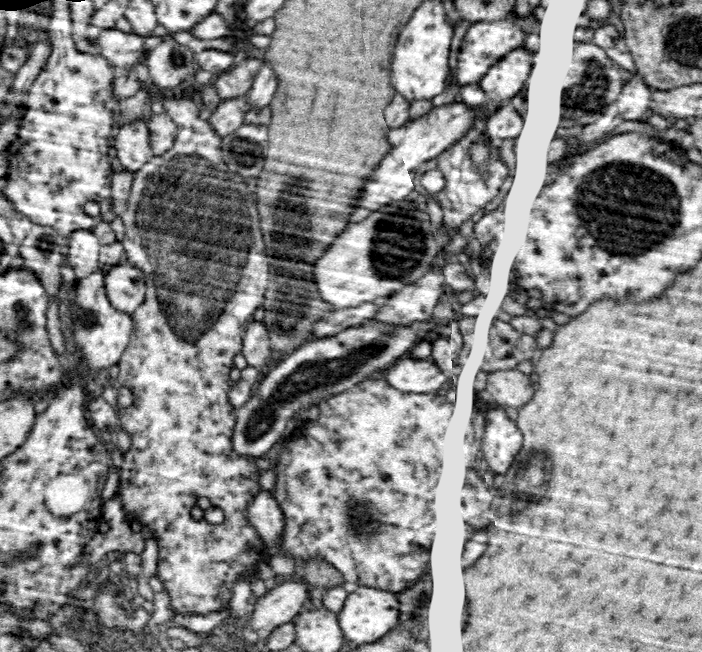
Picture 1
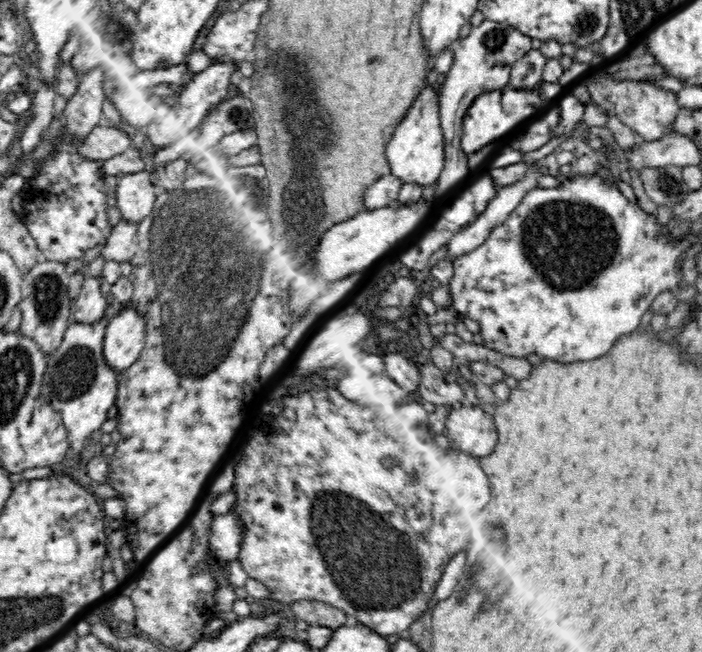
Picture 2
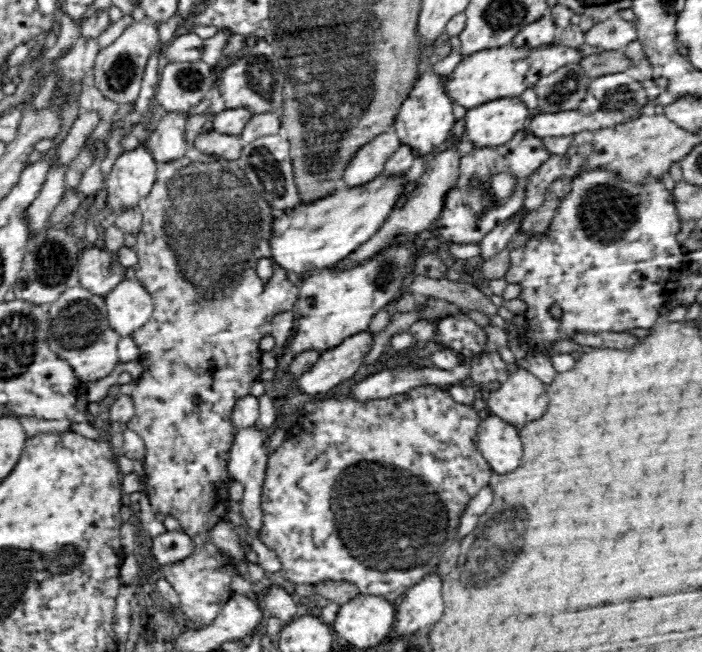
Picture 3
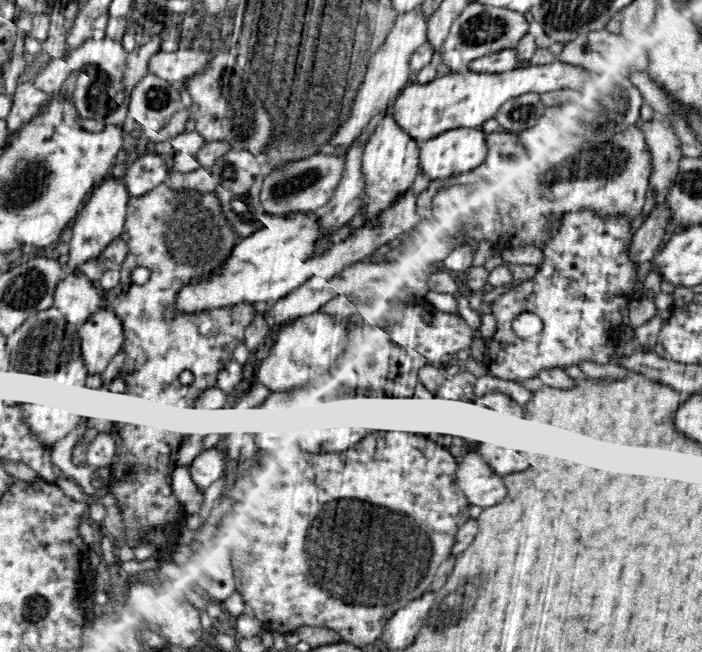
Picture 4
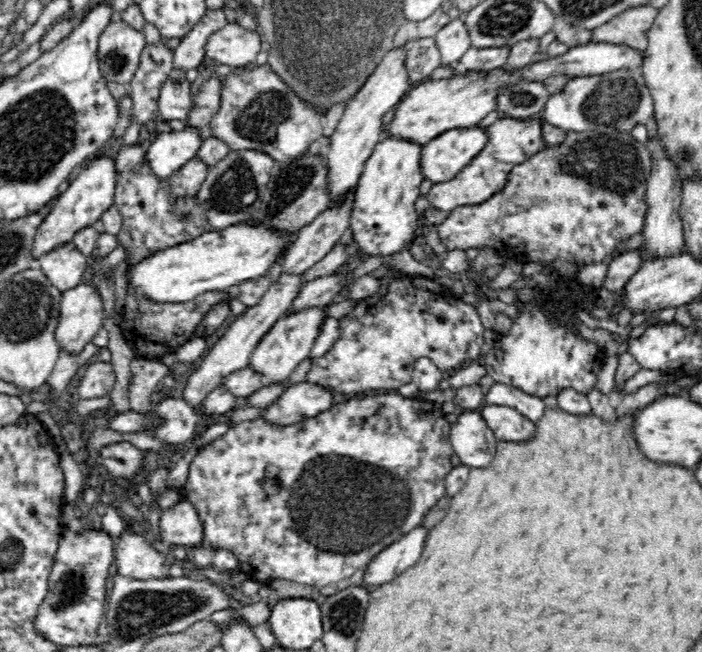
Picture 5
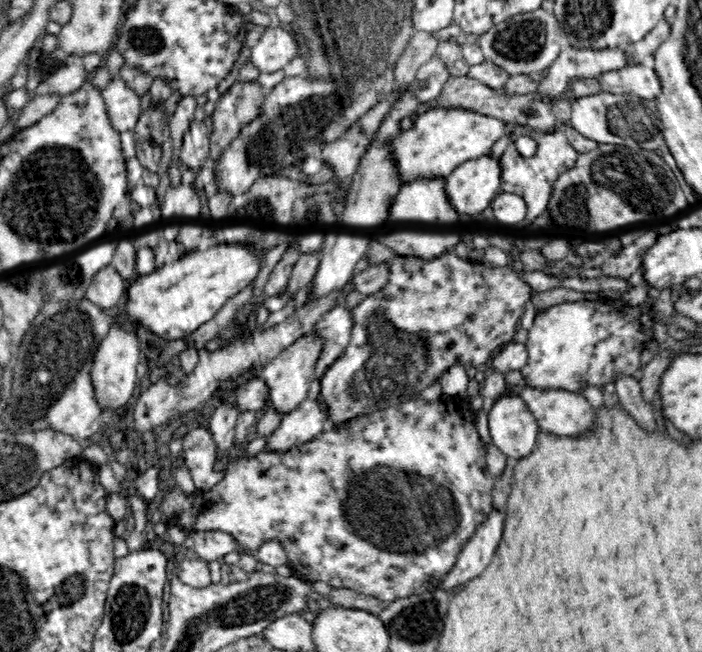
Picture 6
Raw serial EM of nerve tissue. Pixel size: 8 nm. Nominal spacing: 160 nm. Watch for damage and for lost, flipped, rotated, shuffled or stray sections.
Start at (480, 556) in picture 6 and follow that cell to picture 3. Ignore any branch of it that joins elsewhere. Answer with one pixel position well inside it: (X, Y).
(421, 606)

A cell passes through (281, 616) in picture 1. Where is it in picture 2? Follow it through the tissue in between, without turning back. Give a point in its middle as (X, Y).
(228, 646)

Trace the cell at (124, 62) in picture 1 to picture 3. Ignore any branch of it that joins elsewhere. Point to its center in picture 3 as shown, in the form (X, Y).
(188, 48)

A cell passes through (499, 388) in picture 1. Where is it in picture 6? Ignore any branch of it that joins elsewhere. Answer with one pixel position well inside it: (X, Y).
(560, 413)

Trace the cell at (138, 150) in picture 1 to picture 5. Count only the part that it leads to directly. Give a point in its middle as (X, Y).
(83, 205)

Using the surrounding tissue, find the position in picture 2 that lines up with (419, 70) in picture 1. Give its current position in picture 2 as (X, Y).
(421, 134)

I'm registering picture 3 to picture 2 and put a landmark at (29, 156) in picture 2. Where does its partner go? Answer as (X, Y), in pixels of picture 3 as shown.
(41, 109)

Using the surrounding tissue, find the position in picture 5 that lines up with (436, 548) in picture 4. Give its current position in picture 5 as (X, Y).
(415, 502)

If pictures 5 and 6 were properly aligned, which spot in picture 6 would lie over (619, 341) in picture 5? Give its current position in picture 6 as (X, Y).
(669, 299)

